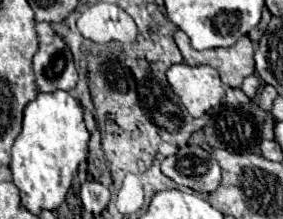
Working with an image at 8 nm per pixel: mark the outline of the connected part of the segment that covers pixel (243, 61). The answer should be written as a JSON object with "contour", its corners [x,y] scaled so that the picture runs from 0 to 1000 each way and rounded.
{"contour":[[[622,137],[615,183],[650,256],[650,283],[671,301],[735,292],[777,329],[777,356],[813,402],[848,402],[855,365],[883,338],[898,338],[898,228],[876,164],[855,164],[827,210],[813,219],[756,219],[756,228],[686,228],[671,210],[671,174]]]}

